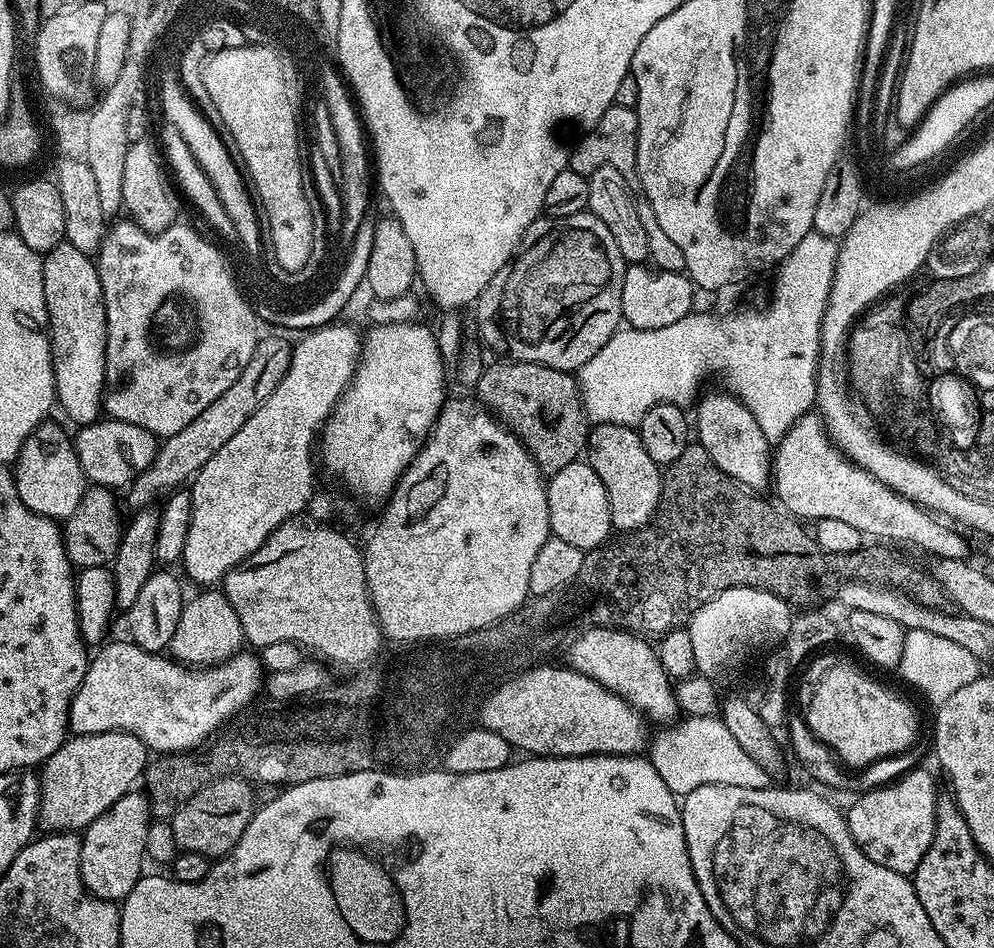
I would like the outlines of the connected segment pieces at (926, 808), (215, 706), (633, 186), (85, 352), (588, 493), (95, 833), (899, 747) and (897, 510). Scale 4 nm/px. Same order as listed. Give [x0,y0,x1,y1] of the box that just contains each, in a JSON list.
[[846,766,938,877],[68,640,262,753],[568,104,686,272],[42,242,106,426],[546,462,613,550],[80,790,150,902],[806,662,916,770],[771,414,968,560]]

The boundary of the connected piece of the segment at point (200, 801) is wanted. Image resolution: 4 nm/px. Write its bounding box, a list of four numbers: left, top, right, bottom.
[170,777,253,858]

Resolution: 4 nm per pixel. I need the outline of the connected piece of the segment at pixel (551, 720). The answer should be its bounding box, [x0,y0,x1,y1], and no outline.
[478,666,650,756]

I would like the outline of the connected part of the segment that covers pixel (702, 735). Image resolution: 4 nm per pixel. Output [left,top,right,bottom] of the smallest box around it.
[646,715,770,798]

